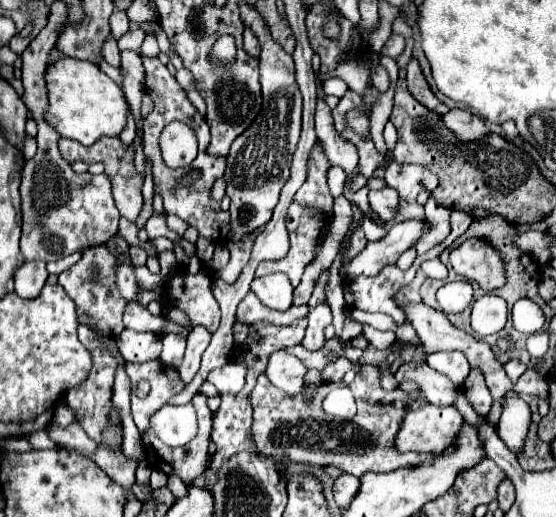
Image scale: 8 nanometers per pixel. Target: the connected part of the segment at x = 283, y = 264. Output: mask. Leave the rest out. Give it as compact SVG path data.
M291 204L287 210L287 230L289 230L289 242L291 248L287 256L275 262L259 262L255 276L265 276L273 272L283 272L289 276L293 288L301 282L305 266L313 258L313 248L317 244L317 238L327 232L329 224L323 222L323 216L317 216L315 210Z

